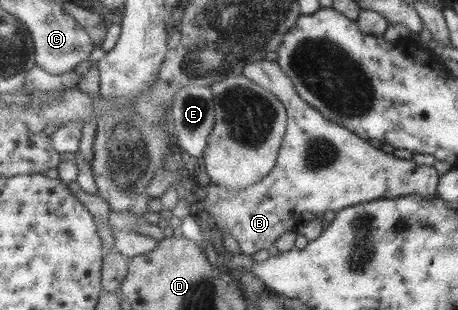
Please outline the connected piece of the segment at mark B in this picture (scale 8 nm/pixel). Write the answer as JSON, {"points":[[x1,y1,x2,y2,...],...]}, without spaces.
{"points":[[263,58,247,63,242,74,257,85,271,92,286,109,286,131,281,139,275,165,259,182,239,190,229,190,213,182,205,186,205,195,198,200,203,203,203,217,215,223,217,229,232,235,237,242,239,251,250,255,260,249,267,249,274,245,275,239,285,233,294,231,301,222,300,215,309,211,313,214,325,211,339,211,349,205,357,205,366,201,379,198,401,197,409,194,419,197,435,197,438,177,433,166,416,165,411,160,400,159,392,153,385,153,381,148,371,146,368,140,357,137,341,125,326,121,315,108,301,99,295,92,291,80,283,73,276,61]]}

